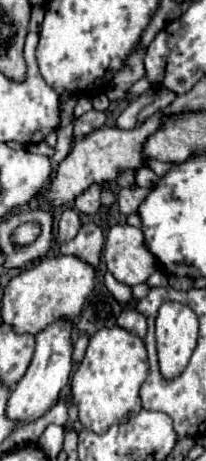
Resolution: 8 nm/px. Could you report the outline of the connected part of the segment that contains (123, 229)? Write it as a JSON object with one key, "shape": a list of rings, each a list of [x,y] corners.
{"shape":[[[117,224],[109,230],[103,256],[107,270],[117,282],[127,286],[147,282],[147,278],[157,270],[155,258],[145,248],[143,232],[127,224]]]}

